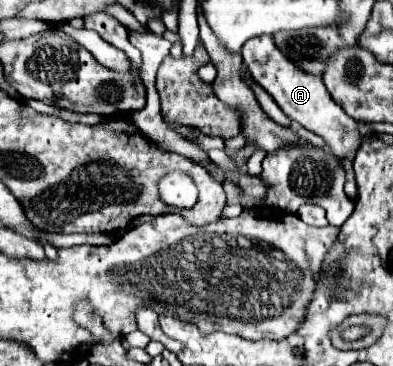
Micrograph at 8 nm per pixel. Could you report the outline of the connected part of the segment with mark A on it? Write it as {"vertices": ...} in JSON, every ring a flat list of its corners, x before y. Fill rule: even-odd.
{"vertices":[[272,35,252,37,246,41,246,69,254,81,272,95,272,99,292,121,324,137,338,159,344,159,348,151,356,151,360,147,362,135,358,131,358,123,348,117,340,105,334,103,320,77,308,75,308,71,300,71,300,67,296,67,296,63,292,63,292,59,288,59,280,47,276,47]]}

